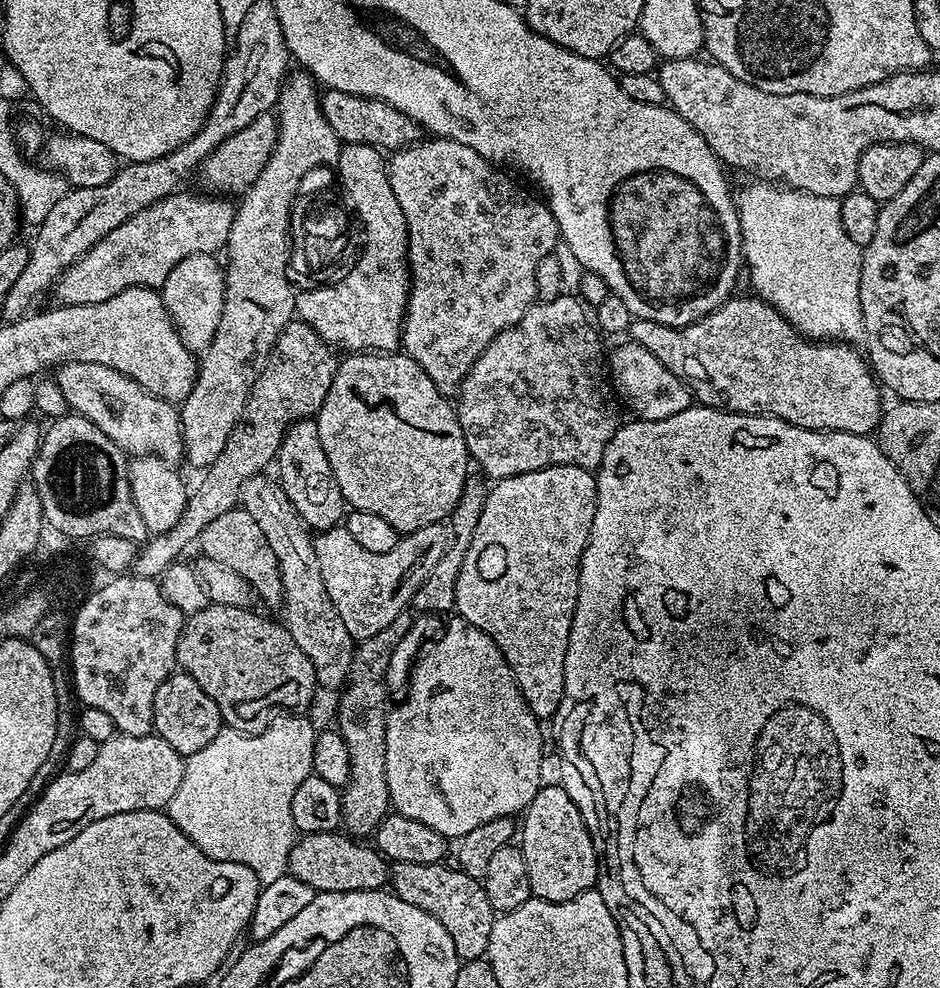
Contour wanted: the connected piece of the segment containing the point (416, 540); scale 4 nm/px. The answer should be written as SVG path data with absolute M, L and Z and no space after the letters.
M443 523L431 524L422 526L422 530L401 535L394 550L386 550L386 554L370 554L370 550L358 546L358 542L350 538L350 534L343 526L331 528L315 537L318 570L322 570L322 582L326 582L326 594L330 602L334 602L334 610L338 610L338 618L342 618L353 641L374 638L378 630L390 626L390 622L394 622L394 618L398 618L411 605L414 594L426 582L426 574L434 570L438 558L442 558L442 554L448 548L449 539L449 529Z

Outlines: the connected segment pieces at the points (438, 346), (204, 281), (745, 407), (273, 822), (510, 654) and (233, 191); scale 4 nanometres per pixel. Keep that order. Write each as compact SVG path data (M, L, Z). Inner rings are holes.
M424 138L407 148L393 151L387 157L386 167L390 190L394 190L394 198L398 198L398 206L402 206L402 215L406 218L408 231L408 309L404 312L404 322L400 329L402 351L405 356L414 358L414 362L418 362L418 366L422 366L426 374L430 374L430 382L434 382L434 386L438 386L440 392L452 394L459 389L470 366L480 357L482 350L486 350L486 346L490 346L490 342L494 342L494 338L502 334L502 330L517 324L531 304L537 303L534 274L538 270L538 262L553 255L556 244L561 241L560 231L554 214L539 195L531 196L526 189L519 188L507 176L509 175L507 171L501 170L492 161L482 158L478 150L470 150L470 146L462 146L462 142Z
M190 255L174 266L160 287L163 304L174 321L182 342L194 354L202 354L210 346L221 321L224 305L224 272L213 255Z
M747 294L748 296L733 295L722 306L718 306L718 310L714 310L710 314L706 314L706 318L702 318L693 324L687 324L681 328L665 328L664 335L664 352L662 351L662 359L664 364L671 372L674 372L678 379L684 381L685 384L695 389L694 396L697 401L705 408L723 408L729 412L745 412L748 416L773 416L779 420L790 422L794 426L802 426L809 428L815 432L849 432L850 434L858 434L859 436L867 436L875 433L880 426L880 417L882 415L882 407L880 408L880 392L881 385L878 383L867 359L863 355L860 356L855 352L853 345L848 342L825 342L822 340L809 340L807 336L801 334L795 326L788 321L785 316L778 314L778 310L773 304L767 304L755 294Z
M281 714L268 727L251 734L245 734L227 726L221 727L220 733L208 745L202 746L202 750L198 750L198 754L185 759L182 782L178 785L174 798L170 798L166 809L168 816L174 822L174 826L178 826L178 830L182 830L182 834L186 834L186 838L190 838L190 842L194 842L194 846L198 846L198 850L202 850L202 854L206 854L211 860L238 862L242 866L250 866L250 870L254 870L254 874L260 880L261 885L274 882L274 878L282 878L288 871L290 850L295 846L298 839L298 833L294 826L294 814L290 810L290 802L294 802L294 790L298 790L298 786L302 786L302 782L306 782L306 778L313 775L312 762L316 734L317 729L312 728L311 722L304 717L304 714Z
M550 466L542 470L534 470L526 474L511 476L505 480L495 481L488 489L488 497L482 506L482 514L478 518L478 526L474 538L468 547L466 558L462 562L462 570L458 574L456 587L456 607L459 619L470 622L482 630L502 650L514 678L518 682L518 690L522 690L522 698L526 698L526 706L534 713L536 719L544 722L546 718L555 717L556 711L564 697L564 679L566 678L566 650L570 642L570 630L574 610L578 602L580 589L580 563L586 550L586 542L590 538L590 526L594 522L596 509L596 478L589 469L578 466Z
M263 112L258 118L254 118L254 122L242 126L242 130L238 130L236 134L230 134L230 138L226 138L201 162L198 169L200 184L204 187L201 189L205 193L215 194L221 198L239 197L252 185L254 178L262 174L262 166L266 166L276 145L277 134L276 117L272 112Z

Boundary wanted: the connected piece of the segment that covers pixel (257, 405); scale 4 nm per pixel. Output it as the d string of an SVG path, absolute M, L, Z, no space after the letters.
M294 318L278 334L250 394L246 398L246 406L242 406L242 414L238 414L238 422L234 422L234 430L230 430L230 438L226 438L226 446L222 446L222 454L214 458L214 462L203 473L197 488L191 489L186 506L182 510L182 518L178 518L176 525L166 532L153 535L137 551L134 572L137 576L151 576L159 578L163 576L166 569L181 559L180 556L188 547L195 545L200 539L202 530L218 518L218 514L226 514L232 508L237 507L240 499L242 486L254 476L261 475L268 463L275 461L280 454L280 443L286 434L286 430L294 422L315 417L319 412L322 402L326 402L326 394L330 392L330 382L334 382L336 373L337 357L333 349L325 343L306 321Z

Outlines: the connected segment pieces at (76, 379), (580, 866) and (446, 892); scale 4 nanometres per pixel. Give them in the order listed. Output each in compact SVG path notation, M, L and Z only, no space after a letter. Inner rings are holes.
M98 362L61 364L55 369L54 379L62 390L69 409L94 422L94 426L98 426L98 430L102 430L102 434L106 434L106 438L110 438L110 442L118 445L129 457L153 455L169 462L184 460L184 443L180 433L180 414L177 405L150 394L145 388L138 386L138 382L110 366L98 366Z
M553 782L540 787L524 809L522 819L518 847L526 858L526 874L535 899L566 902L595 885L598 861L594 842L574 798L563 786Z
M402 862L391 865L390 888L395 896L402 898L402 902L410 902L418 906L418 910L426 910L426 914L438 918L438 922L446 926L446 934L450 934L450 942L454 942L454 950L460 955L461 961L479 960L487 953L494 913L481 881L470 878L458 869L448 869L442 862L438 864Z

